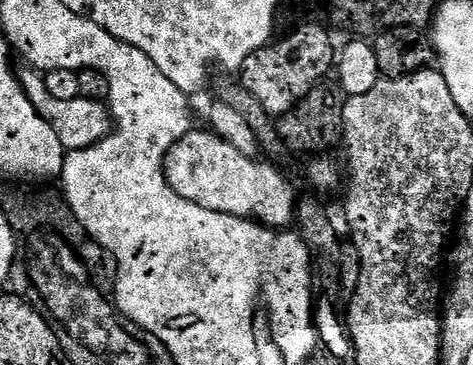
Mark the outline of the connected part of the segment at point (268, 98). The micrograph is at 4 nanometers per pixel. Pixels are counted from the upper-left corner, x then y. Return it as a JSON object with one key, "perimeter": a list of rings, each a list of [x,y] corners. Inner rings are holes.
{"perimeter":[[[308,23],[299,25],[290,36],[285,36],[282,40],[280,38],[274,39],[266,44],[264,48],[255,50],[255,54],[251,54],[251,58],[247,58],[247,62],[243,62],[243,66],[239,70],[241,87],[246,88],[257,99],[259,106],[263,106],[263,110],[267,110],[270,116],[274,118],[279,118],[283,114],[290,112],[310,90],[318,87],[324,81],[321,79],[328,72],[330,75],[334,71],[335,48],[333,52],[333,44],[329,41],[328,34],[324,32],[326,29],[320,23]]]}

